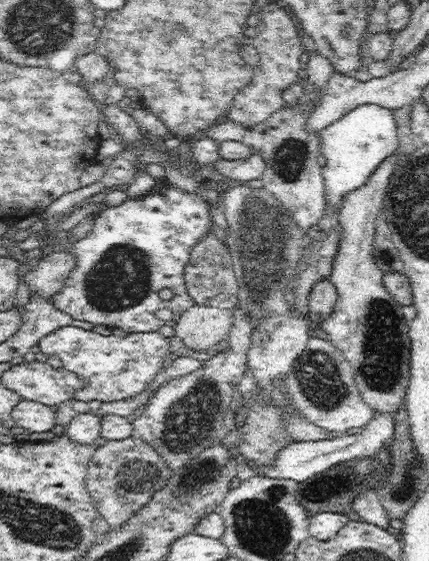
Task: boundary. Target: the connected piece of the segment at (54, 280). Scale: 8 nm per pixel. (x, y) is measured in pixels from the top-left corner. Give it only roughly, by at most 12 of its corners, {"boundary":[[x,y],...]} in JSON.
{"boundary":[[54,251],[25,272],[33,294],[50,301],[76,266]]}

